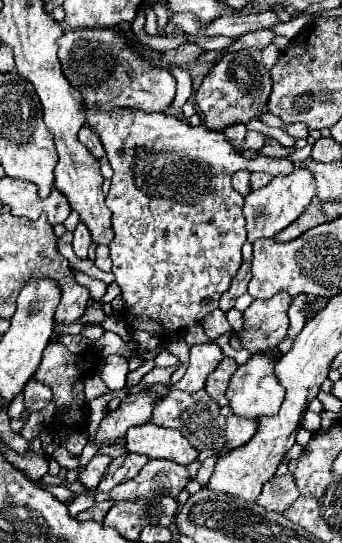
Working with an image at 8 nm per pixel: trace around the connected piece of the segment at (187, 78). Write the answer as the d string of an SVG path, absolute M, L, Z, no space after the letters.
M169 65L169 71L177 77L177 95L175 95L173 107L181 109L181 101L187 101L191 95L191 75L179 65Z

